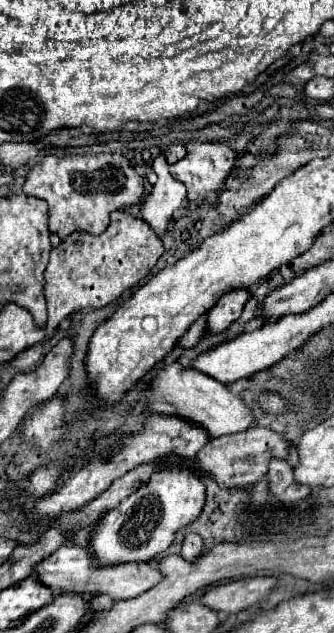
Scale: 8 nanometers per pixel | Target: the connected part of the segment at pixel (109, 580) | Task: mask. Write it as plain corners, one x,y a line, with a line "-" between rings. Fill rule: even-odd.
65,544
61,548
57,548
51,556
43,558
43,562
35,568
35,572
39,574
41,582
57,594
61,594
61,592
107,594
113,600
135,598
135,596
143,594
145,590
149,590
151,586
155,586
161,580
159,570
155,566
147,564
147,562
125,562
125,564
105,566
105,564
97,562
91,548
77,546
77,544

